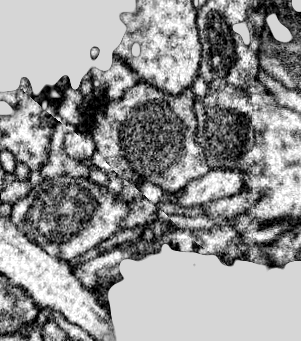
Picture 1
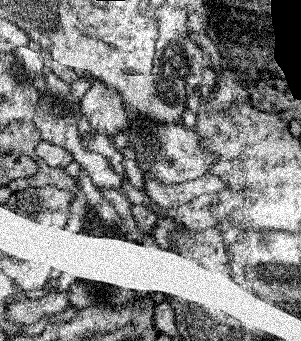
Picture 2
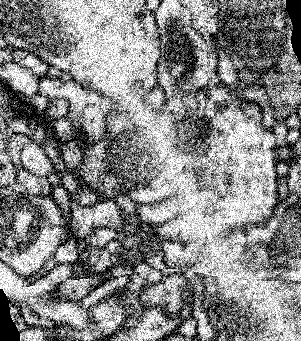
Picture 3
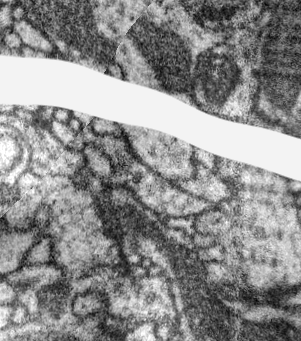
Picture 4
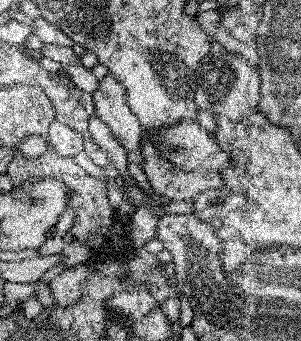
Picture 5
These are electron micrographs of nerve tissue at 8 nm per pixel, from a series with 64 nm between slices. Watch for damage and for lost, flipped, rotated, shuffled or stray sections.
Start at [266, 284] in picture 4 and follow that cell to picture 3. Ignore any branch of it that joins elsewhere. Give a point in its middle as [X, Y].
[210, 130]

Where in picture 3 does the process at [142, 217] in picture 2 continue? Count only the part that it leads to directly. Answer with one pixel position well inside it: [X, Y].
[105, 214]

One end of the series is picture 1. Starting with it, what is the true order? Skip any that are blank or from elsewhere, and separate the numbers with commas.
1, 3, 2, 5, 4

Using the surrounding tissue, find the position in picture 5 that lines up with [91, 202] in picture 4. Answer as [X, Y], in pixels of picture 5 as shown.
[100, 183]

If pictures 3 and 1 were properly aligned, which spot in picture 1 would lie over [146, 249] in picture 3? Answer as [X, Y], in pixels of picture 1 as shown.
[183, 246]

